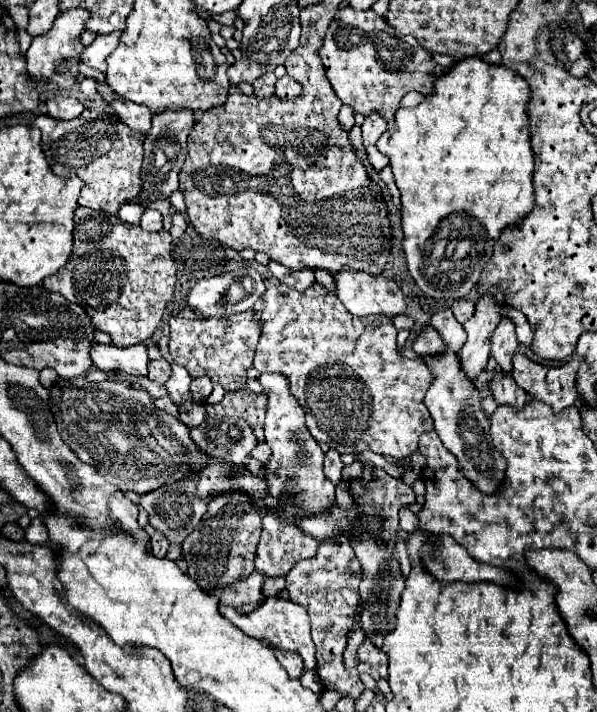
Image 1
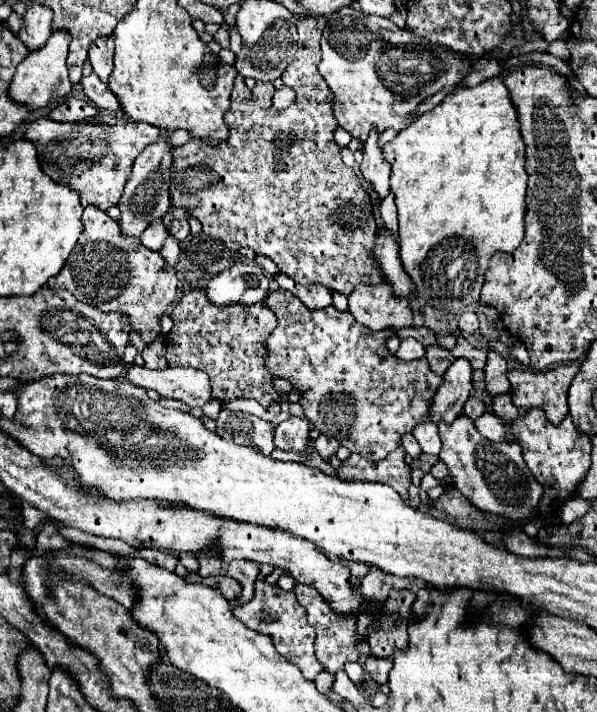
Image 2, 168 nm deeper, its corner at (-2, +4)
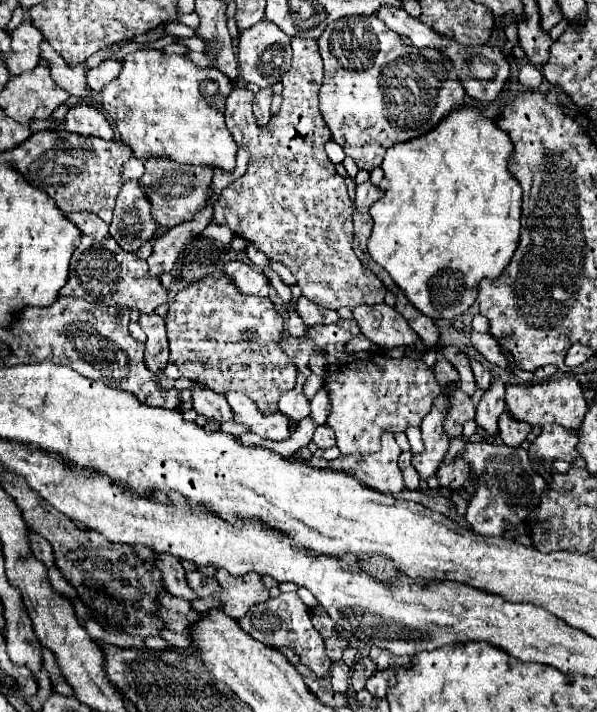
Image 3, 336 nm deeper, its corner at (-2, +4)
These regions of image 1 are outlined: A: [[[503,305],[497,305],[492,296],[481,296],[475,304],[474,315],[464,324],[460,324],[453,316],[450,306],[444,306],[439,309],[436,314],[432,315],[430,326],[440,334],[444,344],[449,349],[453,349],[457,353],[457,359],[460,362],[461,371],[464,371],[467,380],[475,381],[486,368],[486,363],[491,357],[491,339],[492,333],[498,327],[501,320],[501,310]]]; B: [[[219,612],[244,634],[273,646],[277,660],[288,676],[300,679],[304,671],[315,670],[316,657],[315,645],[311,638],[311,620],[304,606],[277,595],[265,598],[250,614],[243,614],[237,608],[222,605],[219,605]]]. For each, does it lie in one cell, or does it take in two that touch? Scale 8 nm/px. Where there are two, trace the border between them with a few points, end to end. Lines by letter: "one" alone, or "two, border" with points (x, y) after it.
A: two, border (463, 325), (466, 340), (457, 353)
B: two, border (273, 648), (294, 651), (300, 657), (304, 670)

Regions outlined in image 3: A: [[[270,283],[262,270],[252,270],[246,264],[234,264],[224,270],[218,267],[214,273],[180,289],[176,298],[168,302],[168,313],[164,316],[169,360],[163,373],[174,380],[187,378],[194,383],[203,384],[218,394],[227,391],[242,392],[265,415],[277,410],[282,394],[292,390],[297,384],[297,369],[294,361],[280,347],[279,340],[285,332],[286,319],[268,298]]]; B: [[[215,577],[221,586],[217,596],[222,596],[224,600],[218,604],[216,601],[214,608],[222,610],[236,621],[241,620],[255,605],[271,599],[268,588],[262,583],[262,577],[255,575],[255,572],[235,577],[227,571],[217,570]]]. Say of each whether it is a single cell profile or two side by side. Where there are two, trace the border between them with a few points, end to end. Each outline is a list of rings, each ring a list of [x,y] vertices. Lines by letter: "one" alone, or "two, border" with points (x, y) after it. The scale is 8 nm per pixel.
A: two, border (224, 269), (233, 280), (234, 285), (243, 293), (267, 297)
B: one

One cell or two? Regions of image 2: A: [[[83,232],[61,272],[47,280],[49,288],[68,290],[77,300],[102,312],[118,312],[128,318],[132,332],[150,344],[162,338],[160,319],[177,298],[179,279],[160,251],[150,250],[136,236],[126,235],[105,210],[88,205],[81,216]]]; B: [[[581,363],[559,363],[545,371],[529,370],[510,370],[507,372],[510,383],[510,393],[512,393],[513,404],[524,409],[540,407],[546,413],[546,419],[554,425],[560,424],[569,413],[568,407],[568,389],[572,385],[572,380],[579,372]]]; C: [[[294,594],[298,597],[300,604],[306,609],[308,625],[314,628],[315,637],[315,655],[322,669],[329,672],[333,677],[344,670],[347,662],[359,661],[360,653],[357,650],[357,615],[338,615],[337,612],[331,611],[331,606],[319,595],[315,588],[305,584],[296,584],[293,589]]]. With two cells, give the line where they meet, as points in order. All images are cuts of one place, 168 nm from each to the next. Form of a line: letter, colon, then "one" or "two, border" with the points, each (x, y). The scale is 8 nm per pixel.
A: one
B: one
C: one

